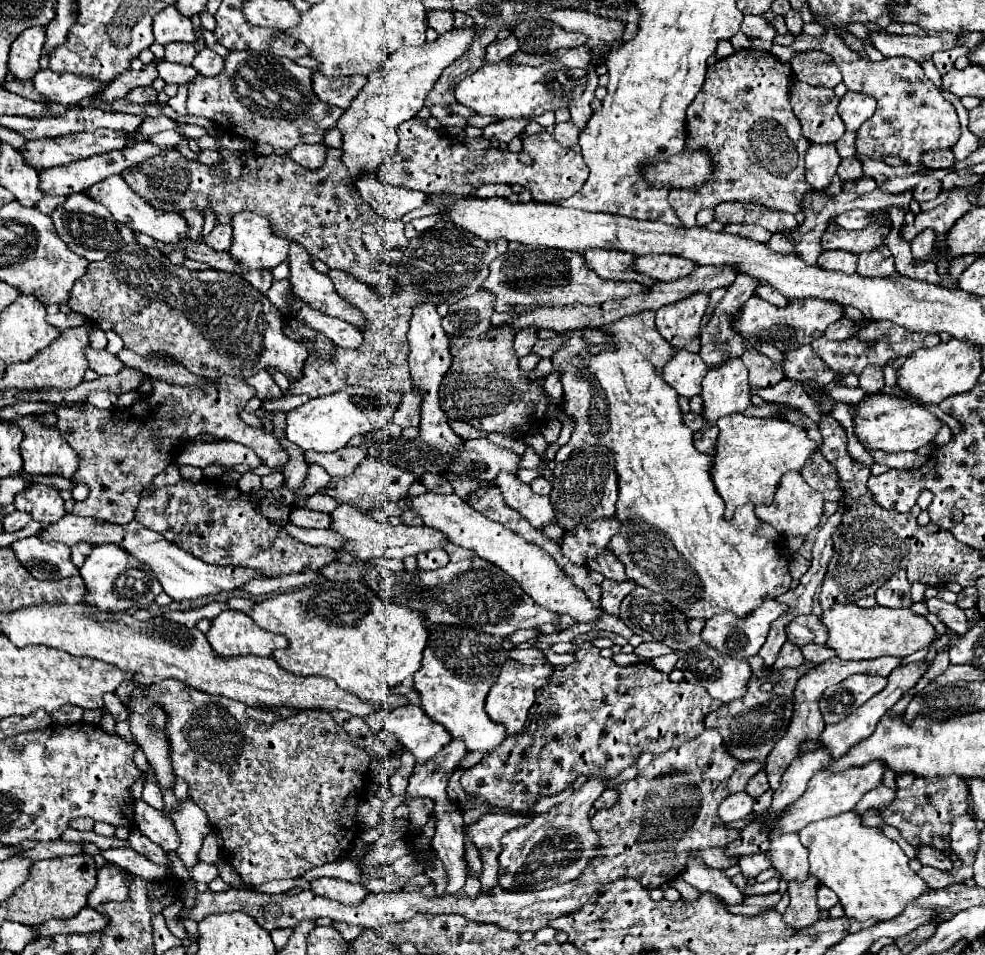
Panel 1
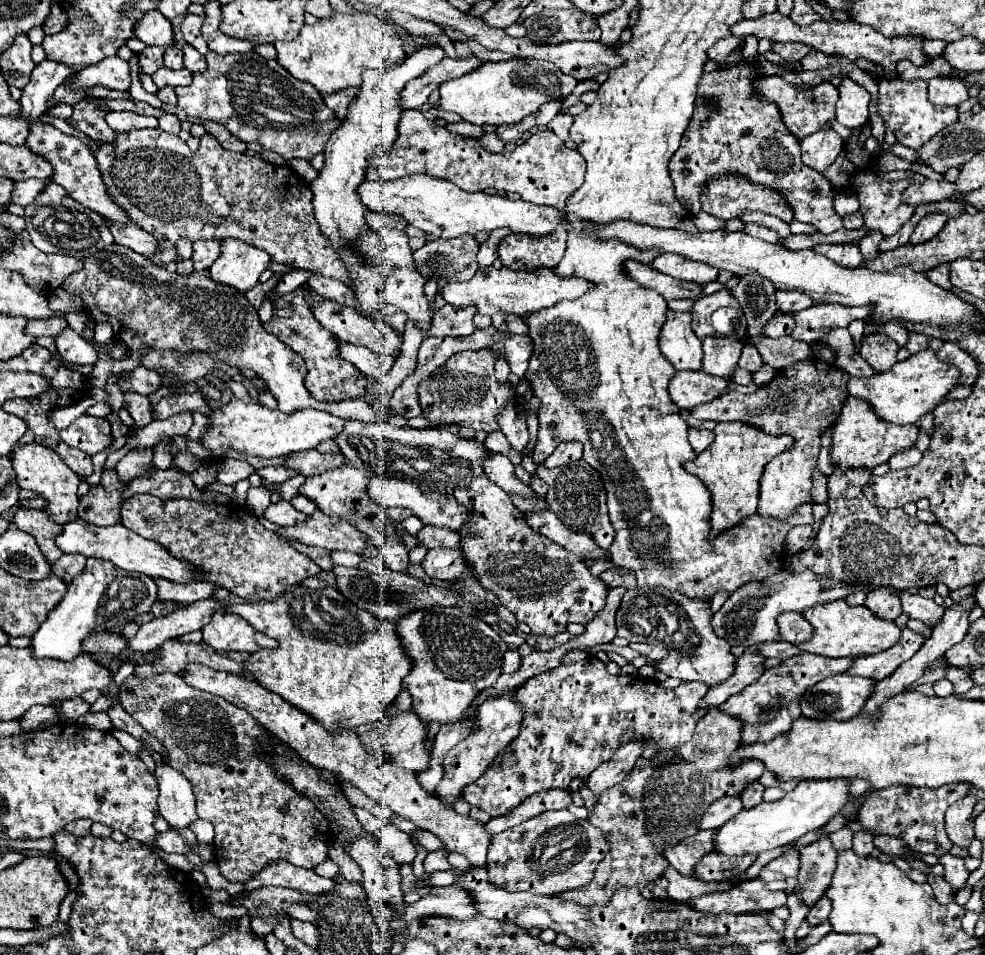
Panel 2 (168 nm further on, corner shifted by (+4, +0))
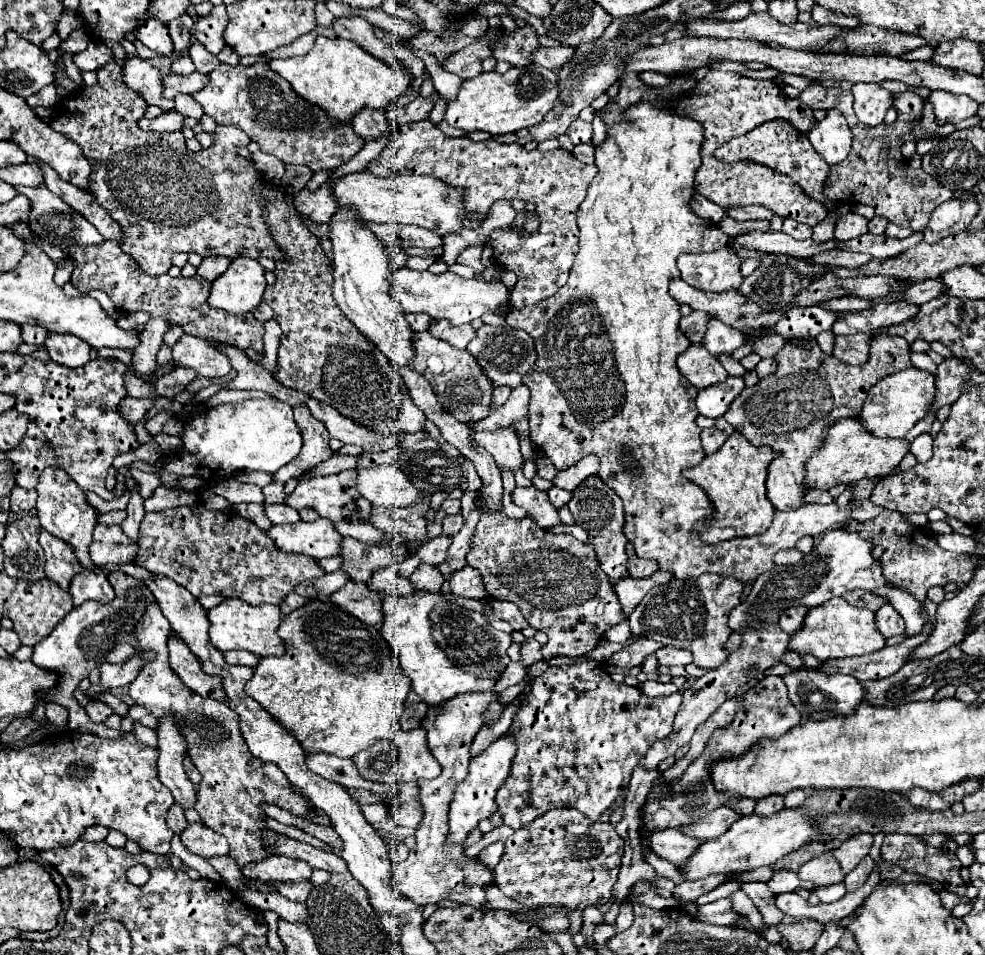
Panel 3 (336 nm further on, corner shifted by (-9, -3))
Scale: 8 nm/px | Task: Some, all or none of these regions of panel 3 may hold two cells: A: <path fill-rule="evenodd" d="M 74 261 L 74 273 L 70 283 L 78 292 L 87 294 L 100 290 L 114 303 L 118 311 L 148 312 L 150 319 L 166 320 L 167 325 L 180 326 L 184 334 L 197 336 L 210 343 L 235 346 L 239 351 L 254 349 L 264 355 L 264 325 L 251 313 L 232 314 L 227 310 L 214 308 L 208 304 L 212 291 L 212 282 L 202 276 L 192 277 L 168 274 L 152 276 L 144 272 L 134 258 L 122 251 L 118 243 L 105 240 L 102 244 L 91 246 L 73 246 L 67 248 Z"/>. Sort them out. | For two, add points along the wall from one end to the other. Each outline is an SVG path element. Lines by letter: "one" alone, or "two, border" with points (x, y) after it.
A: one

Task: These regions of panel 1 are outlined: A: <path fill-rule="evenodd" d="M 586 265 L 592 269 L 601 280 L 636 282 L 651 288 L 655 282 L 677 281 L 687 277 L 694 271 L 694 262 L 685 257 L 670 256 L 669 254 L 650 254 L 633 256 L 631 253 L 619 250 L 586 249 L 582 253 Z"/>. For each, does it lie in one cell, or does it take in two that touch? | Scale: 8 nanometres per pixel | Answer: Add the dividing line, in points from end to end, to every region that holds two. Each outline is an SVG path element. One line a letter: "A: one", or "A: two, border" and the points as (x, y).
A: two, border (635, 256), (631, 266), (638, 272), (650, 276), (655, 281)

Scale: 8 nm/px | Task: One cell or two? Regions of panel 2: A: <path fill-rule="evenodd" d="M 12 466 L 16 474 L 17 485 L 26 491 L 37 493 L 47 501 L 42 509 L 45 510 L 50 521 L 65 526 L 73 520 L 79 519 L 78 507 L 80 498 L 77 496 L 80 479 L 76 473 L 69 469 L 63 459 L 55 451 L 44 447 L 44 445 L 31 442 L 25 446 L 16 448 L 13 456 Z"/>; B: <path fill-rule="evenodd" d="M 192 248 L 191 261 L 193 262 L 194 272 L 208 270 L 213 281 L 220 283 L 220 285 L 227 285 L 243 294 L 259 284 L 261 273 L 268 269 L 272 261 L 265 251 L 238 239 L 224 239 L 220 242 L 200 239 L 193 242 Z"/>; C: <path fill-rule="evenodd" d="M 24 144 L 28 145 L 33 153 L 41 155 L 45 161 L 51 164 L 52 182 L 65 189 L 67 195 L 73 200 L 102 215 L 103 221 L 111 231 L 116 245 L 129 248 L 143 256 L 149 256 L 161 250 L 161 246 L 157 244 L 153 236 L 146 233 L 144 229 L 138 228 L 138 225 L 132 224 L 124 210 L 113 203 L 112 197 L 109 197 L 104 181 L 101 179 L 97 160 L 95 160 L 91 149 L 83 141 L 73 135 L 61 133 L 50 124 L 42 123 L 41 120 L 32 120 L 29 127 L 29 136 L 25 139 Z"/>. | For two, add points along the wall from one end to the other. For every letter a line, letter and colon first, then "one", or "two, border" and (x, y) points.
A: one
B: two, border (220, 241), (218, 257), (208, 269)
C: two, border (103, 217), (105, 216), (122, 224), (131, 224)

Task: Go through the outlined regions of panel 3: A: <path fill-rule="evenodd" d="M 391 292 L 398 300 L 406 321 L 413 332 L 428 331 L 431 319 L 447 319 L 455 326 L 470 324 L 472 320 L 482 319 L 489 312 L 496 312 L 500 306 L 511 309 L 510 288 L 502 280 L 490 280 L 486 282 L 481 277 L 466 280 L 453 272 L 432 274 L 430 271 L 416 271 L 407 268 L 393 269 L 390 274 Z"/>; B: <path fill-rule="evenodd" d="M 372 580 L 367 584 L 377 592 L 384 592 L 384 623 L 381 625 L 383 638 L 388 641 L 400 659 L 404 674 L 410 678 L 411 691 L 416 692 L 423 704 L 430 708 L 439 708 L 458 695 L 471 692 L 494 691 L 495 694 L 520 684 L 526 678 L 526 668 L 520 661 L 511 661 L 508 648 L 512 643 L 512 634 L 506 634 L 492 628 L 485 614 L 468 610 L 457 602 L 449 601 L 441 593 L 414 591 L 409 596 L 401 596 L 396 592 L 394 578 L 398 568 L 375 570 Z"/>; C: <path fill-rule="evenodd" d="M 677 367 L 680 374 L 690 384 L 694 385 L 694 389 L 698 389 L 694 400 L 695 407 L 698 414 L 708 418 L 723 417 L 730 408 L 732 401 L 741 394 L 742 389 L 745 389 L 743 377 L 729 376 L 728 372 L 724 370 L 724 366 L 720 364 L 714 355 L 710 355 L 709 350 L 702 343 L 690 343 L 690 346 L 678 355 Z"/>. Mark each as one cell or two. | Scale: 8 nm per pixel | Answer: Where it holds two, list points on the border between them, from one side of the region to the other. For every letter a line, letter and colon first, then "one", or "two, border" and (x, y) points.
A: two, border (405, 314), (409, 312), (424, 312), (431, 318)
B: two, border (510, 660), (505, 666), (505, 670), (499, 676), (493, 690)
C: two, border (728, 375), (722, 381), (708, 387), (703, 387), (698, 391)

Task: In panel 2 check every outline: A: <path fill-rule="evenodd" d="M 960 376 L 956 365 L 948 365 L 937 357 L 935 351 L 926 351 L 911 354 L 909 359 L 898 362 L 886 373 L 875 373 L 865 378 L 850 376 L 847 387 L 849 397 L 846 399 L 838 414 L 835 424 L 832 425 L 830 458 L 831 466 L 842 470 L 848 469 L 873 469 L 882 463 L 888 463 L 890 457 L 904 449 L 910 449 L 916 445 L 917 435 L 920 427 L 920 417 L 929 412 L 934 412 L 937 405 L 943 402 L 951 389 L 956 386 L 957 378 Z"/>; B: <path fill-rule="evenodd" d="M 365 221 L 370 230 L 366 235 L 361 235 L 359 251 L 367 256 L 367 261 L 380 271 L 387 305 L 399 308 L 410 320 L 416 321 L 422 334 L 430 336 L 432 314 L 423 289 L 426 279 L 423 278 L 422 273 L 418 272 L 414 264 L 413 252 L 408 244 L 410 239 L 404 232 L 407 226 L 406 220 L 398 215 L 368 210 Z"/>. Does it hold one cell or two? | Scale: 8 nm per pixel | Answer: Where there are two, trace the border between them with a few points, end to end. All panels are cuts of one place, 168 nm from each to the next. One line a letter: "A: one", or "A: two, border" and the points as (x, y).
A: two, border (849, 396), (856, 396), (864, 400), (882, 420), (895, 424), (917, 424)
B: two, border (370, 230), (399, 229), (403, 231)

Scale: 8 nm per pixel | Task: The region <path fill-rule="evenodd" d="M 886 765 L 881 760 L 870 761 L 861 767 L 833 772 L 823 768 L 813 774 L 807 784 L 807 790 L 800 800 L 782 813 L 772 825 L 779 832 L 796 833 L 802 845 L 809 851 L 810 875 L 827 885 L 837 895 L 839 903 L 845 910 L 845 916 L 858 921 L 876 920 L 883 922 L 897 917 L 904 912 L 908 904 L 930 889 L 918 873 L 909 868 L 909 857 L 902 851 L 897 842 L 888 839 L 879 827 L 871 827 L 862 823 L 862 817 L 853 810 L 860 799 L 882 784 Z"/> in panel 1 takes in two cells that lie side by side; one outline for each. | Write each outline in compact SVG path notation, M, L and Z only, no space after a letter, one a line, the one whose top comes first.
M881 760L870 761L861 767L845 769L840 772L833 772L831 769L823 768L813 774L807 784L807 790L801 796L800 800L782 813L772 825L779 832L796 833L801 828L810 823L837 817L841 813L853 810L853 807L859 803L860 799L876 787L882 784L883 773L885 773L886 765Z
M851 810L837 817L810 823L798 831L798 837L809 851L810 875L817 877L837 895L845 916L850 919L888 921L904 912L908 904L912 904L917 897L930 889L919 874L909 868L910 859L897 842L888 839L879 827L862 823L862 817L857 811Z

